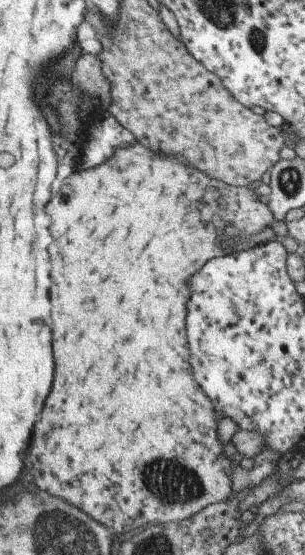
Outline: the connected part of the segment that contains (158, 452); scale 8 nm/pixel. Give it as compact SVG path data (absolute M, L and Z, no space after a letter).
M136 140L136 141L135 141L135 142L132 142L132 143L131 143L131 144L128 144L128 145L125 145L125 146L122 146L122 147L121 147L121 148L116 148L116 149L115 149L115 152L114 152L114 153L113 153L113 154L112 154L112 155L111 155L111 156L110 156L110 157L109 157L109 158L106 158L106 161L103 161L103 162L102 162L102 163L100 163L100 165L95 165L95 166L94 166L94 167L91 167L91 168L88 168L88 169L82 169L82 170L80 170L80 169L75 169L75 171L74 171L74 172L73 172L73 173L72 173L72 174L71 174L71 175L69 175L69 176L68 176L68 177L66 177L66 178L65 178L65 179L64 179L64 181L63 181L63 184L62 184L62 185L61 185L61 187L62 187L62 189L60 189L60 191L58 191L58 193L56 193L56 195L52 195L52 199L50 199L50 203L48 203L48 205L46 205L46 213L48 213L48 217L50 217L50 221L52 221L52 225L50 225L50 231L52 231L52 245L50 245L50 249L48 249L48 251L50 251L50 263L52 263L52 271L50 271L50 279L52 279L52 287L50 287L50 303L52 303L52 317L54 317L54 335L52 335L52 345L54 345L54 359L56 359L56 375L54 375L54 385L52 385L52 391L50 391L50 397L48 397L48 403L46 403L46 407L44 407L44 411L42 411L42 413L40 413L40 421L36 421L36 431L34 431L34 439L32 439L32 447L30 447L30 455L28 455L28 459L26 459L26 469L28 469L28 471L30 471L30 473L32 473L32 475L34 475L34 479L36 479L36 485L38 485L38 487L40 487L40 489L42 489L42 491L48 491L48 493L50 493L50 495L56 495L56 497L60 497L60 499L64 499L64 501L68 501L68 503L70 503L70 505L74 505L74 507L78 507L78 509L82 509L82 511L84 511L84 513L86 513L86 515L90 515L90 517L92 517L92 519L96 519L96 521L100 521L100 523L102 523L102 525L106 525L106 527L108 527L108 529L112 529L112 532L116 532L116 533L128 533L128 531L132 531L132 529L138 529L138 527L142 527L142 523L144 523L144 524L147 524L147 523L155 523L155 524L156 524L156 523L157 523L157 524L161 524L161 523L170 523L170 522L181 522L181 521L182 521L182 520L185 520L185 519L188 519L188 518L189 518L189 517L192 517L192 516L193 516L193 515L194 515L194 514L197 514L197 513L198 513L198 512L200 512L200 511L201 511L201 509L204 509L204 508L205 508L205 507L206 507L206 506L209 506L209 505L212 505L212 504L215 504L215 503L222 503L222 502L225 502L225 501L226 501L226 500L227 500L227 499L228 499L228 497L230 497L230 494L231 494L231 493L232 493L232 477L231 477L231 476L230 476L230 475L232 475L232 471L234 471L234 461L233 461L233 460L232 460L232 458L230 458L230 457L227 457L227 456L226 456L226 454L224 454L224 446L225 446L225 445L223 445L223 444L222 444L222 443L221 443L221 442L220 442L220 440L218 440L218 429L217 429L217 425L218 425L218 419L217 419L217 413L216 413L216 412L215 412L215 407L214 407L214 406L213 406L213 401L212 401L212 400L211 400L211 399L208 399L208 397L206 397L206 393L204 393L204 391L202 391L202 387L200 387L200 385L198 385L198 383L196 383L196 379L194 379L194 375L192 375L192 371L190 371L190 369L192 369L192 367L190 367L190 349L188 349L188 339L186 339L186 303L188 303L188 299L190 299L190 289L188 289L188 285L186 285L186 281L188 281L188 279L190 279L190 277L192 277L192 275L194 275L194 273L196 273L196 271L200 271L200 269L202 269L202 265L204 265L204 263L206 263L206 261L210 261L210 260L213 260L213 259L214 259L214 258L221 258L221 257L222 257L222 256L227 256L227 255L228 255L228 254L236 254L236 253L229 253L229 249L228 249L228 248L227 248L227 247L226 247L226 246L225 246L225 245L224 245L224 244L223 244L223 243L222 243L222 242L219 242L219 238L232 238L232 237L233 237L233 236L247 236L247 237L248 237L248 238L252 238L252 237L253 237L253 236L255 236L255 235L256 235L256 234L259 234L259 233L260 233L260 232L261 232L261 231L262 231L262 230L263 230L263 229L264 229L264 226L265 226L265 225L268 225L268 226L270 226L270 225L271 225L271 223L272 223L272 222L273 222L273 221L274 221L274 220L276 220L276 219L275 219L275 217L274 217L274 214L270 214L270 211L271 211L271 209L270 209L270 206L269 206L269 205L268 205L268 204L267 204L267 203L264 203L264 202L262 202L262 201L260 201L260 199L259 199L259 198L258 198L258 197L260 197L260 194L258 194L258 193L257 193L257 192L256 192L256 191L255 191L255 188L253 188L253 189L252 189L252 190L251 190L251 189L249 189L249 188L248 188L248 186L231 186L231 185L228 185L228 184L227 184L227 183L226 183L226 182L223 182L223 181L220 181L220 180L217 180L217 179L216 179L216 178L211 178L211 177L208 177L208 176L207 176L207 175L204 175L204 173L200 173L200 171L198 171L198 169L194 169L194 166L193 166L193 165L187 165L187 161L186 161L186 160L183 160L183 159L182 159L182 158L179 158L179 157L178 157L178 156L161 156L161 155L160 155L160 154L157 154L157 153L156 153L156 152L155 152L155 151L154 151L154 150L153 150L153 149L150 149L150 148L149 148L149 147L146 147L146 146L145 146L145 145L144 145L144 144L141 144L141 143L140 143L140 142L139 142L139 141L138 141L138 140Z

